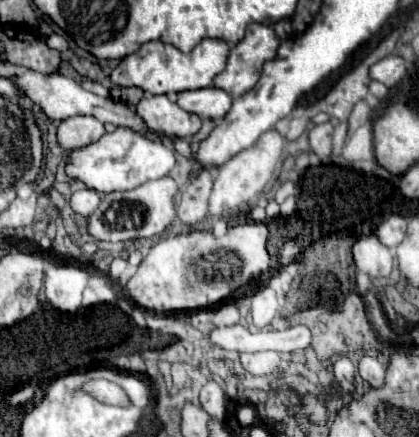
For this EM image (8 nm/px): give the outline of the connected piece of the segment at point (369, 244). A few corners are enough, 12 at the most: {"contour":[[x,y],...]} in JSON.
{"contour":[[376,236],[352,248],[358,270],[372,278],[392,272],[392,252]]}

